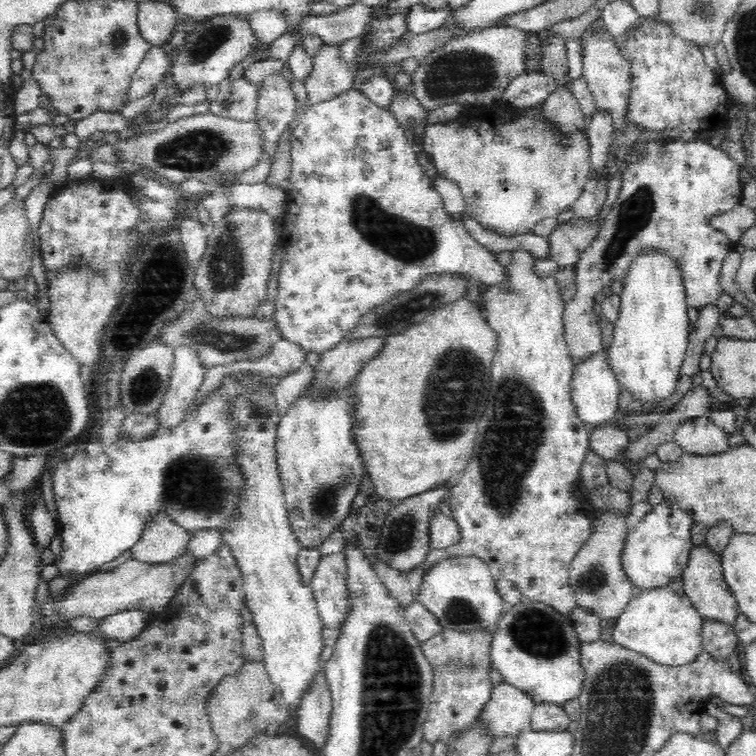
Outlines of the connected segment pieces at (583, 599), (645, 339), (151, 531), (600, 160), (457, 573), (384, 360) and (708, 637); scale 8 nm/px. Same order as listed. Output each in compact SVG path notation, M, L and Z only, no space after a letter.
M595 509L595 518L592 518L594 532L588 542L578 550L569 570L570 587L575 592L577 606L598 616L599 619L618 618L626 610L628 602L637 594L637 589L628 581L622 566L626 537L632 530L627 522L629 516L630 512L614 514Z
M661 250L640 254L622 283L621 310L614 324L614 340L608 349L611 371L617 382L631 392L635 402L664 402L668 400L681 378L681 367L689 344L691 324L688 319L688 302L679 264Z
M161 509L150 517L140 539L131 548L132 558L148 564L166 564L189 551L190 533Z
M594 112L586 127L587 139L590 145L590 166L597 174L602 174L610 160L610 142L614 137L613 120L607 112Z
M476 556L446 558L428 568L422 578L419 601L438 619L443 628L458 632L489 630L496 632L505 611L490 567Z
M466 297L462 298L446 307L438 308L431 316L428 316L419 324L414 324L404 333L386 338L386 343L380 348L380 352L363 367L357 378L347 388L347 392L356 399L356 404L352 404L354 405L354 420L356 420L356 424L352 426L356 438L355 442L360 449L360 457L364 459L366 476L371 478L374 492L382 498L404 500L410 498L410 496L429 491L431 488L450 483L450 480L455 480L463 472L470 460L476 441L476 432L478 432L478 422L480 422L482 412L488 404L486 396L490 394L491 371L496 346L498 345L496 332L488 325L476 303L476 301L470 301Z
M703 620L702 628L703 650L714 660L728 660L738 644L734 627L729 624L722 624L721 622L714 622L713 620Z

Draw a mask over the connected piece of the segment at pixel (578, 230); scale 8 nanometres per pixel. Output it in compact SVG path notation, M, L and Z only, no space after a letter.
M597 216L592 220L572 218L568 222L559 222L555 230L547 236L549 258L560 269L575 266L582 252L592 244L600 232Z

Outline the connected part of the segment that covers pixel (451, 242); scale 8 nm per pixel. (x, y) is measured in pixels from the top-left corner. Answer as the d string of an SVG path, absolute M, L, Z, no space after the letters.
M350 89L342 92L340 96L325 102L310 105L300 117L298 126L291 134L291 174L289 176L289 194L287 198L287 210L282 216L282 230L280 232L280 245L283 247L281 265L278 276L276 298L274 298L274 323L280 333L281 339L303 348L309 354L316 352L328 352L330 348L342 343L358 326L361 319L371 311L384 305L386 301L414 290L422 280L426 280L430 274L442 274L449 276L468 277L479 284L487 286L506 286L508 284L508 271L506 266L496 261L495 253L484 248L477 240L470 236L460 221L454 221L450 213L443 205L442 197L432 186L432 179L428 177L418 163L417 153L406 138L404 127L398 119L384 110L358 89Z

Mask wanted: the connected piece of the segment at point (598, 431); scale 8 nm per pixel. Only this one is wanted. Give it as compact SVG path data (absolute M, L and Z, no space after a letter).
M604 424L591 430L589 447L608 461L624 454L632 438L633 434L629 431L614 424Z

